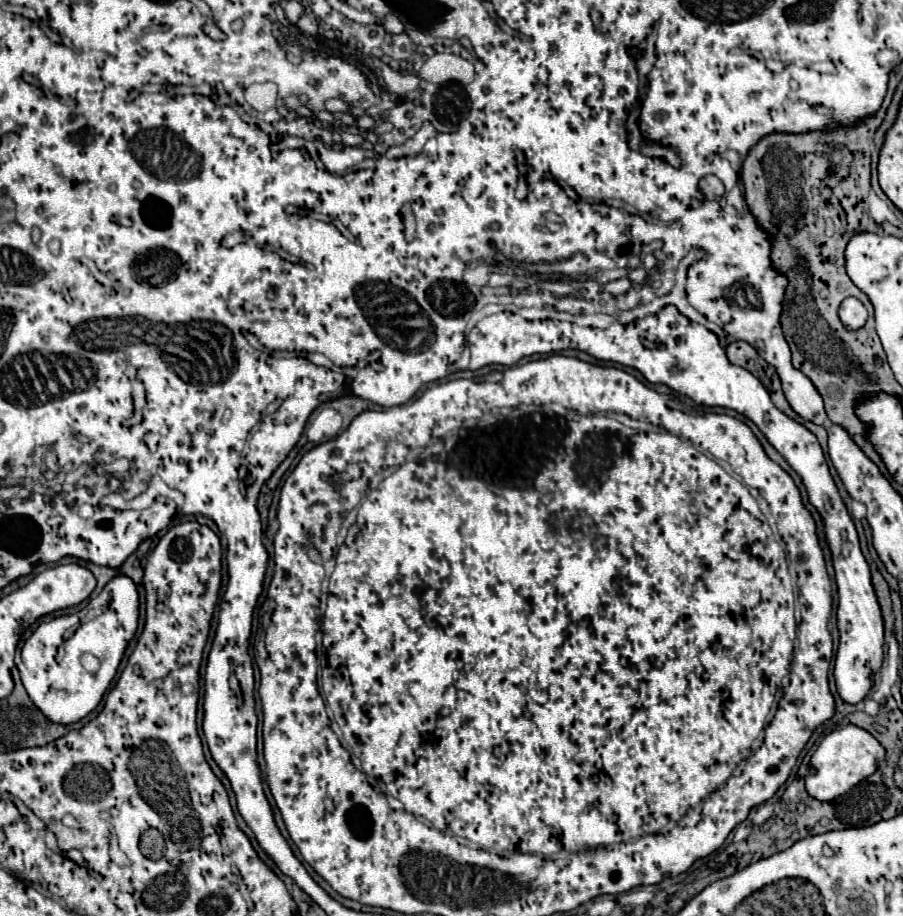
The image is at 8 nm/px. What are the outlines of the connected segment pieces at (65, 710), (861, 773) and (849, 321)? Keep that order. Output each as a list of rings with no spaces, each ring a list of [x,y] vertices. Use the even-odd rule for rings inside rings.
[[[125,576],[125,579],[112,579],[108,582],[102,592],[92,598],[84,610],[42,622],[36,630],[36,636],[30,636],[26,640],[26,644],[22,646],[22,664],[17,666],[22,684],[24,684],[30,700],[56,724],[72,724],[72,722],[78,722],[84,716],[88,716],[100,704],[108,684],[112,682],[112,678],[120,666],[120,660],[124,656],[124,650],[138,628],[138,621],[139,594],[137,586],[132,578]],[[84,652],[92,652],[94,656],[100,658],[102,666],[96,674],[90,674],[82,668],[80,656]]]
[[[848,724],[840,730],[830,732],[820,742],[816,752],[812,754],[810,766],[814,768],[814,774],[806,776],[806,790],[816,800],[822,800],[822,802],[824,800],[834,800],[836,796],[844,794],[846,788],[850,790],[860,780],[864,780],[866,776],[876,772],[876,768],[882,760],[884,760],[882,744],[870,732],[866,732],[866,730],[862,730],[854,724]]]
[[[846,298],[846,300],[842,300],[842,304],[840,304],[838,316],[840,316],[840,322],[844,324],[844,328],[856,332],[856,330],[860,330],[860,328],[866,324],[868,312],[865,306],[862,306],[860,300],[856,300],[856,298]]]

